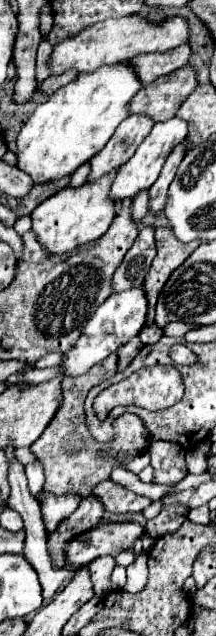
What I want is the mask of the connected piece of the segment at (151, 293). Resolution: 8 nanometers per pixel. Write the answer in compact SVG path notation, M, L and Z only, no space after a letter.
M158 227L156 229L156 247L158 247L158 255L152 261L152 267L144 279L144 287L146 287L146 297L148 297L148 313L146 313L146 325L154 323L154 305L158 299L158 293L162 291L164 283L168 281L168 277L172 275L172 271L176 267L180 267L188 255L200 245L200 241L192 241L192 243L182 243L174 237L170 227Z

